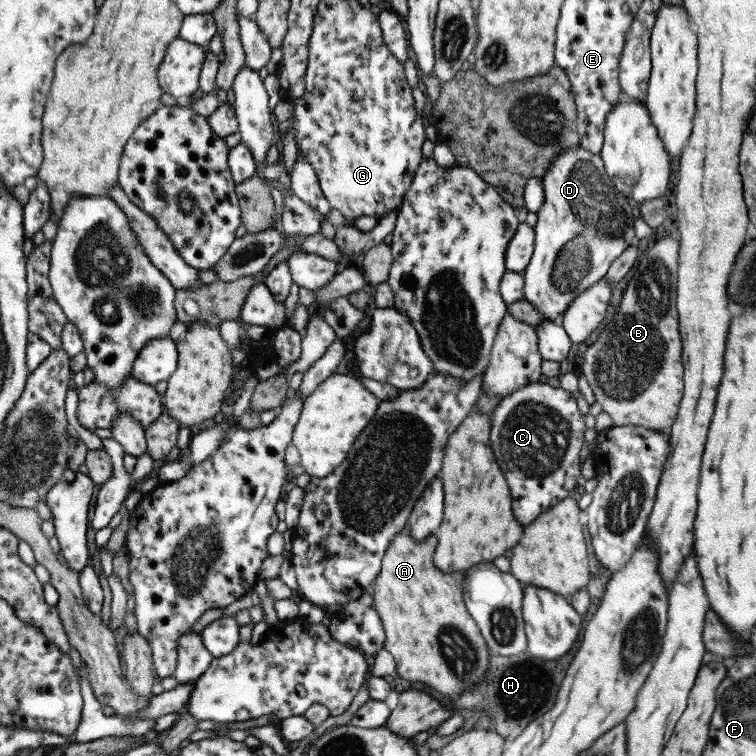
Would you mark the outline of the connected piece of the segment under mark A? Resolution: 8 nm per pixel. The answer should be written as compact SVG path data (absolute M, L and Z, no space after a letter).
M407 528L398 532L392 544L385 550L381 572L373 583L371 593L374 608L384 627L386 636L384 648L395 658L399 678L408 680L410 683L422 682L428 688L452 700L463 690L484 678L488 670L490 652L463 599L465 574L440 572L434 565L435 550L434 534L428 536L428 540L418 542L418 540L412 540L412 536L408 536Z

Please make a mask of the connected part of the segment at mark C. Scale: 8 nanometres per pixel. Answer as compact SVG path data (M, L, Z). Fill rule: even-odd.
M540 381L511 392L492 410L489 439L496 462L510 484L510 492L514 498L512 510L521 527L532 524L538 516L575 494L578 478L582 474L579 454L585 443L585 429L584 415L578 409L576 395L562 387L554 387L549 383L542 384Z

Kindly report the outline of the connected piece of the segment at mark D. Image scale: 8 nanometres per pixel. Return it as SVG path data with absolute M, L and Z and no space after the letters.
M572 147L568 152L560 152L558 160L552 162L542 178L544 202L537 212L534 226L535 243L533 255L523 270L525 278L524 299L540 312L542 318L553 321L567 310L572 300L583 290L596 284L607 274L609 266L629 246L638 245L634 233L634 213L628 199L616 188L606 174L601 157L588 152L584 147Z

